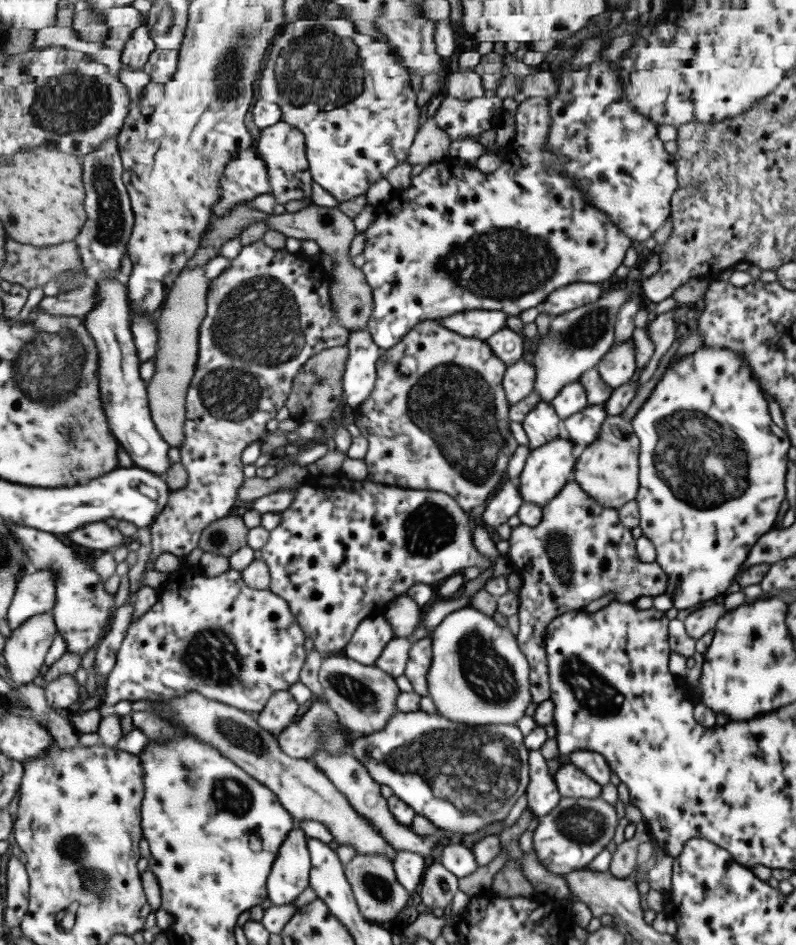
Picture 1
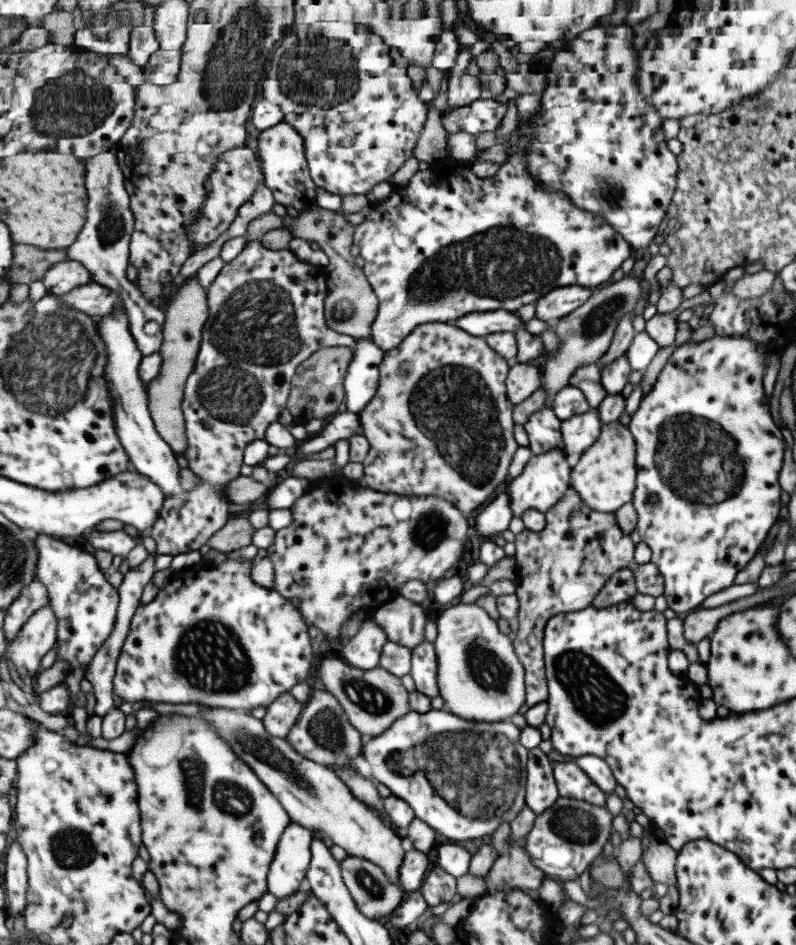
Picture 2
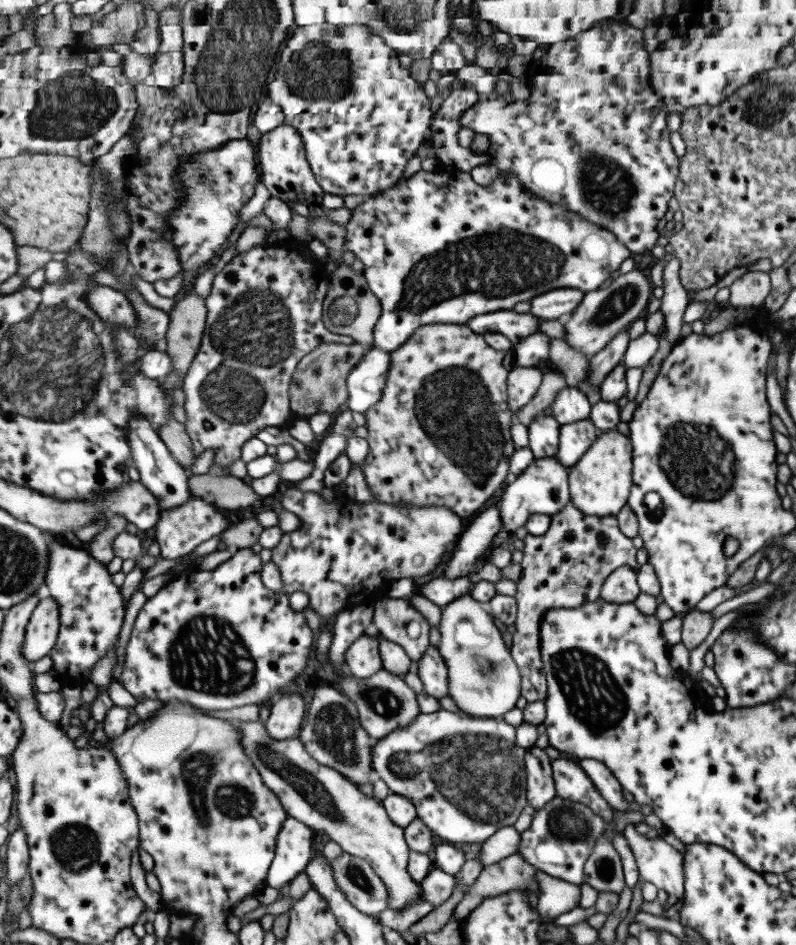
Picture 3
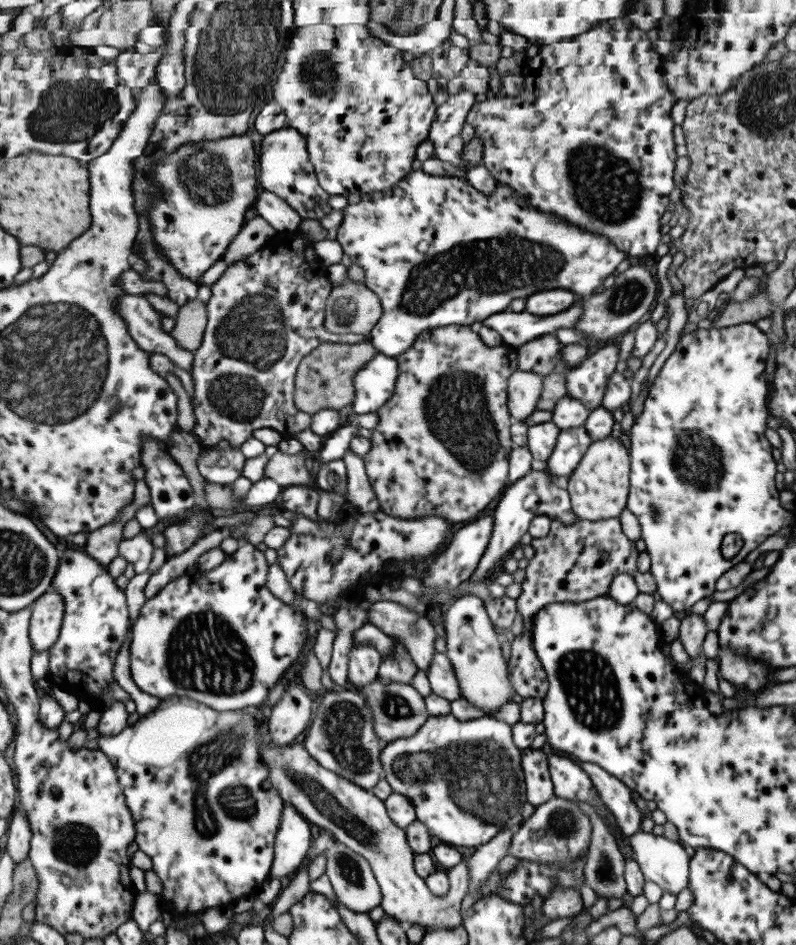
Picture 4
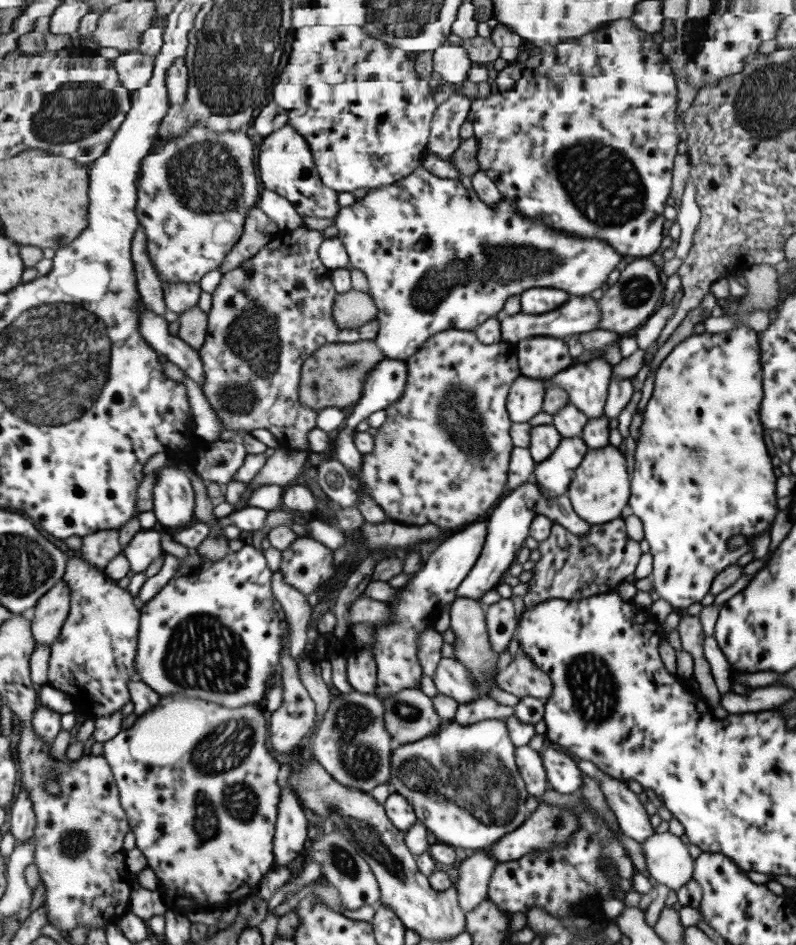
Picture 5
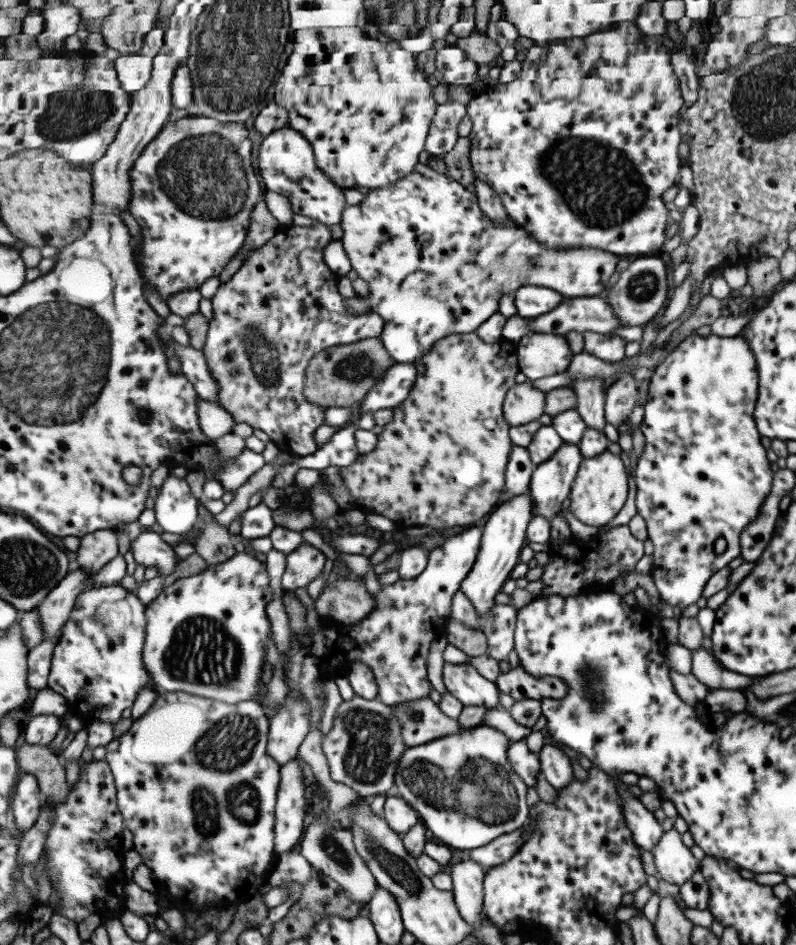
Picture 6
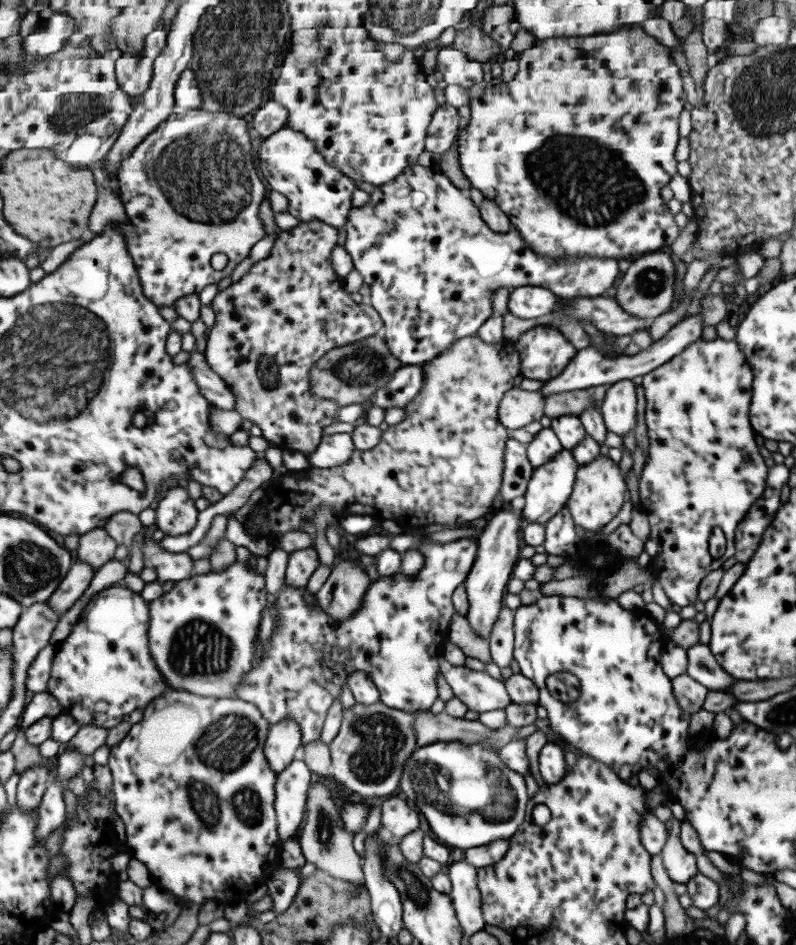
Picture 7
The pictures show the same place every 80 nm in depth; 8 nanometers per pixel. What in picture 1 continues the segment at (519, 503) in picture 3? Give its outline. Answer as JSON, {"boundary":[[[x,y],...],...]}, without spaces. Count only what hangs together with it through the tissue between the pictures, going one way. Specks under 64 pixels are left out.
{"boundary":[[[562,434],[554,438],[553,442],[547,442],[546,445],[530,452],[519,474],[519,494],[522,498],[520,504],[531,502],[531,504],[543,508],[553,496],[559,494],[559,490],[562,490],[563,486],[573,478],[576,462],[571,456],[573,447],[574,444],[570,442],[570,439]]]}

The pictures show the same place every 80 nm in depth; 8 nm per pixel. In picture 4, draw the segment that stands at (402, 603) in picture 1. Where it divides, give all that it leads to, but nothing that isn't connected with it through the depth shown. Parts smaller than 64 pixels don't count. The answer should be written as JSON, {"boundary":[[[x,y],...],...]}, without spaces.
{"boundary":[[[382,600],[372,603],[369,609],[369,620],[394,640],[395,638],[396,640],[400,640],[409,651],[409,654],[414,658],[419,671],[417,671],[415,675],[415,682],[411,682],[411,684],[425,697],[433,693],[428,677],[428,668],[430,667],[433,657],[436,655],[434,652],[438,651],[436,649],[436,640],[439,633],[435,630],[430,619],[398,602]]]}

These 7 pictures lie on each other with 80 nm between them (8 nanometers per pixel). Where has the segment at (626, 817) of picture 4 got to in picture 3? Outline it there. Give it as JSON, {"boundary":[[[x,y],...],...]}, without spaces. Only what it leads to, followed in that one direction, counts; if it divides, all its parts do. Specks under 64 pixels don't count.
{"boundary":[[[584,758],[579,759],[579,762],[576,763],[594,784],[597,792],[607,801],[611,809],[614,808],[618,812],[629,810],[628,805],[621,797],[622,786],[602,762],[592,758]]]}

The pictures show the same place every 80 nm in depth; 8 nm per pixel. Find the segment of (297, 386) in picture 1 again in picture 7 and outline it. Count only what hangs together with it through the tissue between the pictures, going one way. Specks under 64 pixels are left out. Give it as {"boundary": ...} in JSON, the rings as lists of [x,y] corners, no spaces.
{"boundary":[[[377,334],[330,350],[325,357],[321,357],[311,372],[313,393],[321,399],[336,400],[341,407],[362,404],[385,386],[403,365],[401,359],[391,352],[383,335]]]}

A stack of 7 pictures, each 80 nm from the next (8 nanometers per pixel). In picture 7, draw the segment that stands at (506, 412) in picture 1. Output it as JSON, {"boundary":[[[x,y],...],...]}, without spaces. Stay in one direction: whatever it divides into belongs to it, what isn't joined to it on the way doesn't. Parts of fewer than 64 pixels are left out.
{"boundary":[[[478,335],[460,338],[455,341],[449,349],[445,352],[439,354],[438,357],[433,358],[433,360],[426,362],[422,365],[422,369],[425,373],[425,380],[423,388],[413,397],[413,400],[404,408],[406,417],[396,425],[389,425],[386,431],[382,432],[381,443],[372,448],[369,451],[355,450],[353,457],[349,460],[349,463],[343,466],[335,466],[333,468],[311,468],[309,474],[302,474],[297,476],[296,472],[293,470],[288,470],[286,474],[281,478],[281,484],[279,481],[270,482],[269,486],[265,489],[265,494],[263,498],[253,506],[254,508],[262,508],[265,510],[265,517],[263,524],[266,530],[265,533],[260,533],[253,535],[254,538],[266,538],[274,549],[279,549],[276,546],[276,540],[288,532],[293,531],[303,531],[307,524],[313,525],[313,518],[317,508],[326,509],[331,508],[334,512],[334,516],[340,521],[345,518],[345,516],[353,516],[353,514],[359,514],[359,516],[371,516],[379,520],[393,520],[397,522],[399,526],[405,526],[406,528],[411,528],[413,530],[419,529],[420,527],[429,526],[430,524],[435,525],[451,525],[451,526],[472,526],[472,521],[481,518],[487,514],[487,511],[493,502],[497,500],[497,496],[501,493],[503,474],[506,469],[506,448],[507,441],[511,438],[511,432],[508,428],[501,424],[499,409],[501,400],[505,396],[508,390],[516,387],[520,374],[520,360],[519,351],[515,346],[514,342],[504,341],[497,344],[489,344]]]}

